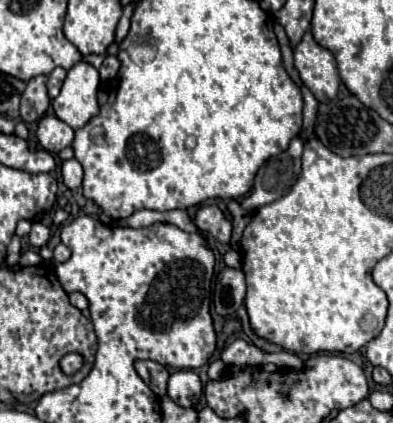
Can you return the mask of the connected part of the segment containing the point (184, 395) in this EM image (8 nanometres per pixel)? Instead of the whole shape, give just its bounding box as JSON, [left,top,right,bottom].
[168,371,202,407]

